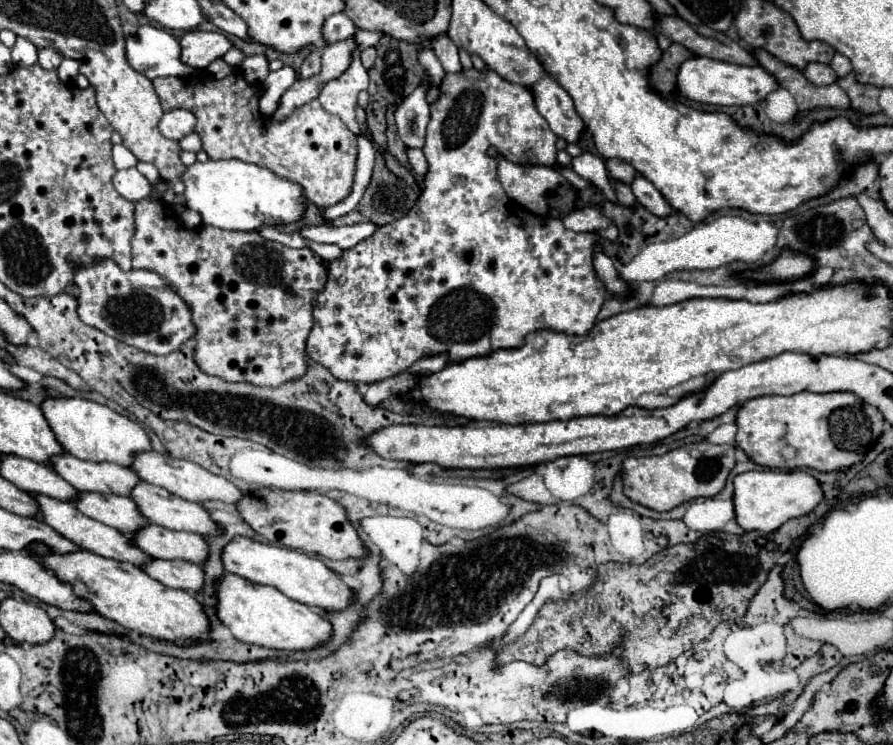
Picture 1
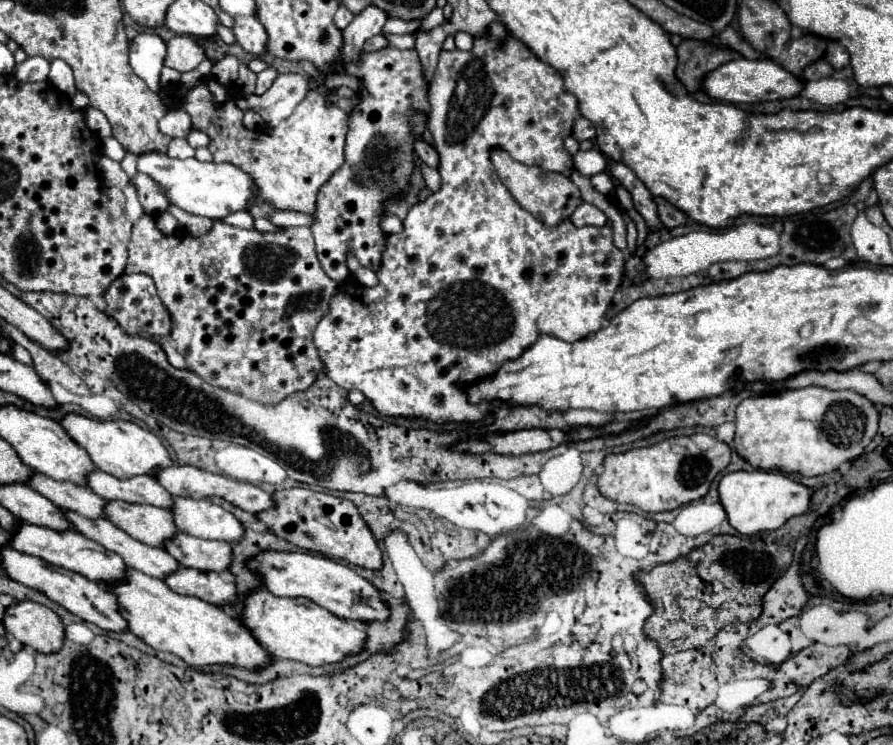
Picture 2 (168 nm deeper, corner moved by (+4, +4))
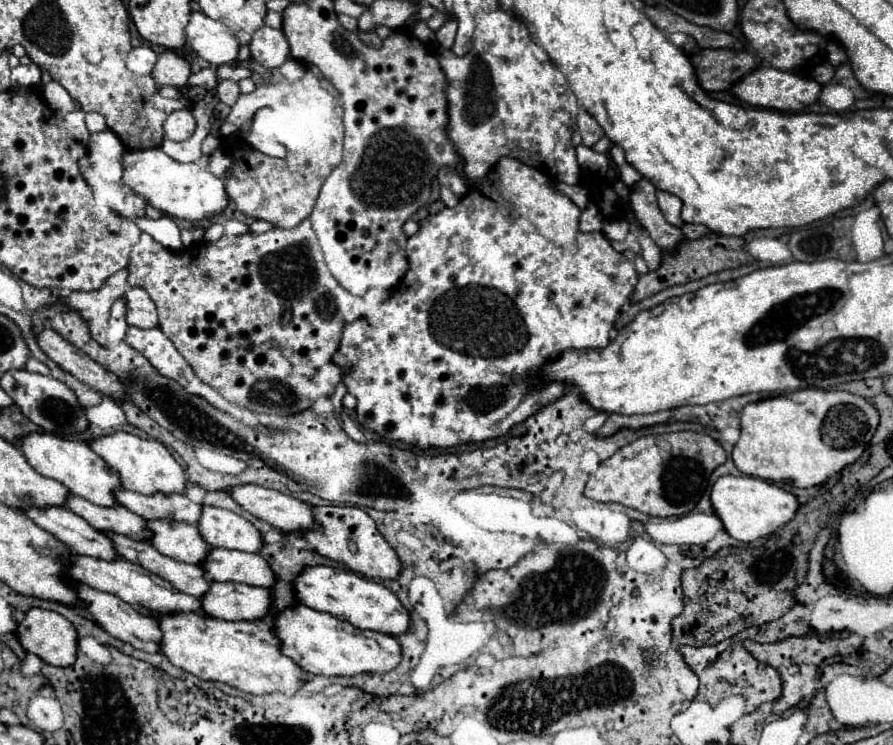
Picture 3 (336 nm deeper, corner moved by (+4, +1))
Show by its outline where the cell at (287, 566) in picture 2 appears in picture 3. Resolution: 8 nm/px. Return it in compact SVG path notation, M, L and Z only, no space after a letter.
M306 566L306 570L302 570L294 578L292 586L294 586L294 596L298 604L310 606L320 612L328 612L338 620L354 624L356 628L384 632L392 636L398 636L408 630L408 624L410 624L408 610L400 604L396 594L392 594L388 588L384 588L376 580L364 578L354 572L336 570L332 566Z

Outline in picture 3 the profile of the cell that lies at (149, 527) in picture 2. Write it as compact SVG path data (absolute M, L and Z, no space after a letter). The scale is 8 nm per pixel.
M148 520L150 530L154 530L154 538L150 538L150 546L154 546L160 554L170 556L180 562L200 564L210 546L202 540L196 526L186 522L170 522L170 520Z

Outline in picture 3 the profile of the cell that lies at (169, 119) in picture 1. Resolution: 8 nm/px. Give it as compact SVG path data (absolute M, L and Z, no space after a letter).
M178 110L178 112L172 112L166 122L164 122L164 136L170 138L170 140L186 140L192 136L196 128L196 122L194 122L194 116L190 114L190 110Z

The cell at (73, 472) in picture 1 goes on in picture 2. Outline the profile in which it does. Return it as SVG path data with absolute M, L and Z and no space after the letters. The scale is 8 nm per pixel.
M96 469L88 475L88 487L102 495L106 501L126 501L136 505L156 505L162 509L172 509L172 495L150 475L138 475L138 479L116 479Z

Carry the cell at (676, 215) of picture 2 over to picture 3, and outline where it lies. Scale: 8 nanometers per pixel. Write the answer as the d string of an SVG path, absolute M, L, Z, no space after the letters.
M682 224L682 234L686 236L686 238L700 238L700 236L704 236L704 234L710 234L710 230L706 228L706 226L702 226L702 224Z

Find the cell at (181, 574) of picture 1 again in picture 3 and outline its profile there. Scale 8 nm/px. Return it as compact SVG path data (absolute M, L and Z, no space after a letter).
M212 582L210 590L202 594L200 604L202 610L214 618L222 620L258 620L268 612L272 598L268 588L258 586L246 586L246 584L234 584L234 582Z

